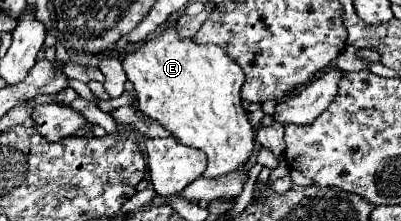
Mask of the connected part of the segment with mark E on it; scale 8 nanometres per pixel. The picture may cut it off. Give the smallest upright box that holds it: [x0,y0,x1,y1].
[121,23,255,177]

